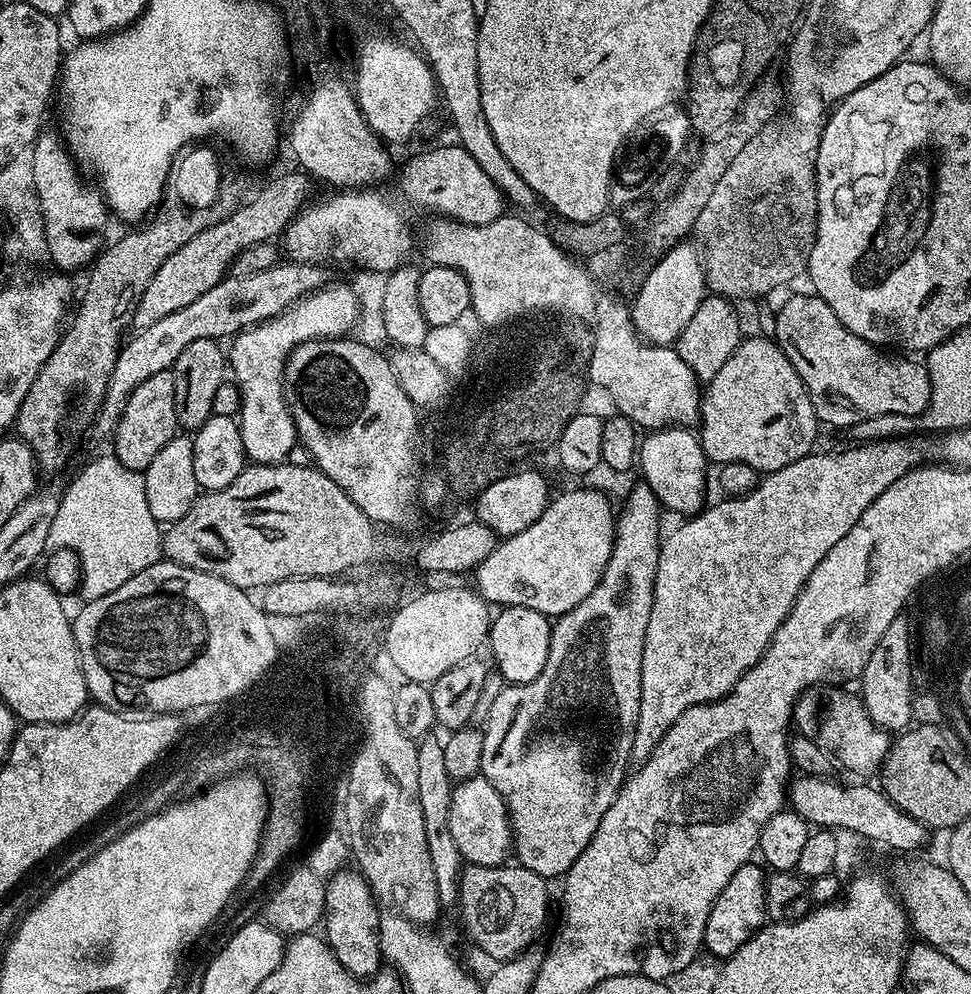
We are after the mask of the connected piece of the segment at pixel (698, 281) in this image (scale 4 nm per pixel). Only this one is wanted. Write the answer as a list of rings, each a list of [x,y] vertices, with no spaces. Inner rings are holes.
[[[691,243],[673,245],[645,274],[630,304],[632,325],[641,341],[652,346],[672,346],[686,330],[694,310],[706,298],[704,282],[704,261],[701,253]],[[634,301],[634,302],[633,302]]]

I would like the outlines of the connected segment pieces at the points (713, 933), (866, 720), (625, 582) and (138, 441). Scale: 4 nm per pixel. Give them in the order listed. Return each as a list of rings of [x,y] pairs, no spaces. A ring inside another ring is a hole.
[[[749,862],[738,866],[738,871],[730,877],[730,882],[726,882],[722,894],[718,894],[706,918],[703,947],[707,951],[709,948],[714,955],[720,956],[719,958],[733,956],[758,929],[764,927],[766,923],[765,879],[765,869],[759,863]]]
[[[813,686],[803,692],[798,699],[796,705],[792,708],[792,718],[794,728],[797,733],[802,734],[806,738],[810,738],[825,752],[831,754],[844,768],[849,768],[852,772],[857,772],[857,777],[868,778],[871,772],[879,773],[884,766],[884,759],[888,756],[890,747],[889,733],[879,728],[870,718],[870,714],[866,714],[866,706],[864,701],[860,699],[855,691],[843,692],[840,686]]]
[[[637,482],[628,492],[624,500],[624,513],[615,517],[616,539],[612,553],[606,562],[606,570],[598,582],[598,586],[574,610],[555,617],[550,638],[550,654],[546,654],[546,666],[542,666],[542,674],[534,678],[534,682],[525,684],[508,684],[488,704],[489,718],[483,729],[484,745],[482,746],[482,766],[479,775],[485,776],[494,786],[504,803],[508,805],[508,818],[512,825],[514,837],[514,856],[517,856],[519,867],[534,870],[534,874],[545,878],[563,877],[570,866],[586,850],[590,838],[594,838],[594,830],[598,830],[598,822],[602,822],[602,814],[610,810],[614,798],[624,785],[626,773],[630,768],[630,746],[634,742],[634,730],[638,722],[638,702],[642,694],[642,646],[646,642],[646,626],[650,622],[650,610],[654,602],[654,578],[658,570],[658,554],[662,543],[660,532],[660,512],[662,505],[650,486]]]
[[[171,370],[150,374],[150,378],[142,382],[142,386],[132,391],[122,410],[114,433],[116,439],[114,455],[127,468],[146,469],[150,466],[150,462],[154,462],[158,450],[162,450],[162,446],[166,446],[166,442],[170,442],[177,432],[174,374]]]

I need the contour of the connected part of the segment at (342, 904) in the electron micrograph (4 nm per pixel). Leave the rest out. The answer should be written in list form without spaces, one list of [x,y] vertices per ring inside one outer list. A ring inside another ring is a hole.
[[[336,870],[327,877],[324,899],[323,935],[338,962],[354,976],[369,978],[381,971],[382,953],[380,933],[382,931],[381,909],[368,881],[359,871]],[[377,908],[377,909],[376,909]]]

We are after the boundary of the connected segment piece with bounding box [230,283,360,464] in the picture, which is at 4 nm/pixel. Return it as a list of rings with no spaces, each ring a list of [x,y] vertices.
[[[333,283],[325,286],[319,292],[313,292],[293,304],[282,314],[271,316],[263,320],[261,324],[253,324],[252,327],[244,329],[231,341],[230,348],[230,372],[234,377],[234,383],[240,390],[240,411],[238,423],[240,433],[244,442],[244,451],[247,459],[254,464],[279,464],[287,461],[292,452],[292,447],[297,447],[298,437],[296,435],[296,422],[292,418],[292,412],[288,408],[286,399],[286,377],[284,368],[288,364],[288,356],[295,352],[299,344],[305,344],[307,340],[318,340],[321,338],[344,338],[356,324],[360,316],[360,300],[344,284]]]

